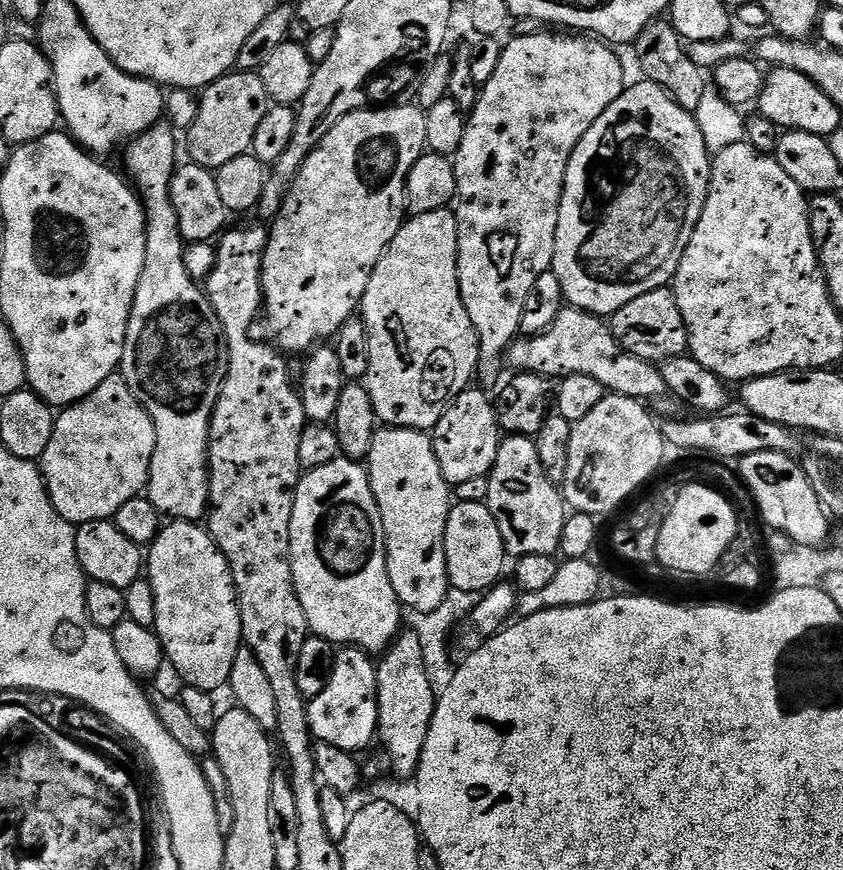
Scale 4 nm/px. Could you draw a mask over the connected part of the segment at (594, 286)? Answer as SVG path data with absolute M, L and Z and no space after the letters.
M651 82L643 83L633 88L632 85L625 87L623 94L609 106L606 114L602 114L602 118L598 118L598 122L586 130L566 166L562 202L558 210L558 230L554 238L554 258L550 271L556 275L558 282L562 282L562 294L571 307L593 312L601 318L611 318L618 310L622 310L622 306L626 306L626 302L634 302L634 298L650 294L650 290L671 285L676 277L678 262L682 262L682 254L686 254L686 246L690 246L690 234L694 234L694 226L698 226L698 218L702 218L708 197L708 177L712 175L710 153L706 150L706 142L702 142L702 130L698 130L695 115L682 110L682 106L678 106L678 102L674 102L663 88Z

